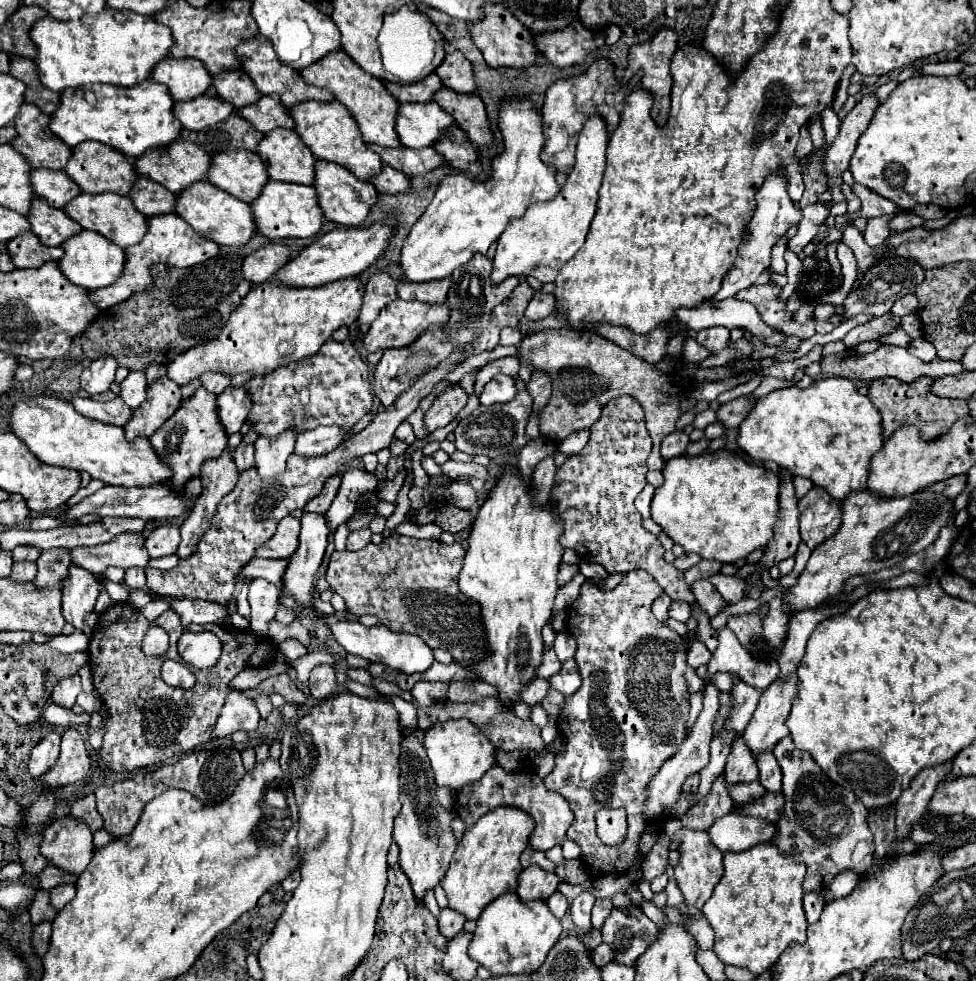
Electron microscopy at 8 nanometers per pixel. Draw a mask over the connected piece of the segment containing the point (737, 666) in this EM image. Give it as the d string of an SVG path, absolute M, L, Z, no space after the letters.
M730 628L718 632L718 648L708 662L708 674L705 680L716 672L736 672L740 680L756 690L764 690L776 680L780 668L776 660L752 660L752 656L742 648Z

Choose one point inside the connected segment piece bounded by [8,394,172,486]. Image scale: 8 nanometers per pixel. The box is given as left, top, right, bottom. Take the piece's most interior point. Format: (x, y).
(49, 426)

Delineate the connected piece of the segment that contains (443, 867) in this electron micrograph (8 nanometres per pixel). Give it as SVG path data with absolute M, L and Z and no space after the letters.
M410 730L404 732L400 754L400 800L402 810L394 820L394 842L400 848L400 868L408 876L412 890L422 900L428 888L434 888L448 870L452 854L456 850L456 836L450 830L450 820L456 816L454 810L444 810L436 800L436 784L428 764L428 756L418 736Z

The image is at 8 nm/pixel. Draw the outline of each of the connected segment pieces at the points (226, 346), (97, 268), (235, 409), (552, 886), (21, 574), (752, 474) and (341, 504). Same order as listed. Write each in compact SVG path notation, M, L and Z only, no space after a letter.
M358 278L336 280L318 288L288 288L264 282L248 292L216 340L176 356L176 360L168 364L166 376L178 386L190 384L208 370L228 376L240 372L266 376L278 366L314 356L334 330L356 322L362 306L362 290Z
M82 230L80 234L76 234L68 242L64 242L64 252L66 252L64 260L58 262L60 270L72 284L82 286L86 290L98 290L108 284L114 284L124 270L126 252L120 246L114 246L110 240L104 240L104 236L100 236L98 232L92 232L92 230Z
M226 388L222 394L218 394L216 406L218 420L224 426L224 432L230 436L242 428L252 402L244 388Z
M528 866L522 870L518 878L518 890L522 902L530 900L546 900L556 888L562 884L560 876L556 872L544 872L540 866Z
M18 562L12 566L10 580L14 582L32 582L36 578L36 564L32 562Z
M726 450L700 456L676 456L670 458L662 470L664 484L656 488L652 498L652 520L680 544L686 554L700 554L706 560L718 560L730 564L746 558L750 552L764 548L774 536L774 524L778 524L778 494L780 480L774 472L746 464L742 458L732 456Z
M350 466L344 470L338 494L332 500L328 512L324 514L328 518L330 534L334 534L338 530L338 526L344 524L356 512L358 498L366 492L376 490L376 486L378 486L378 478L374 472L366 472L356 466Z

